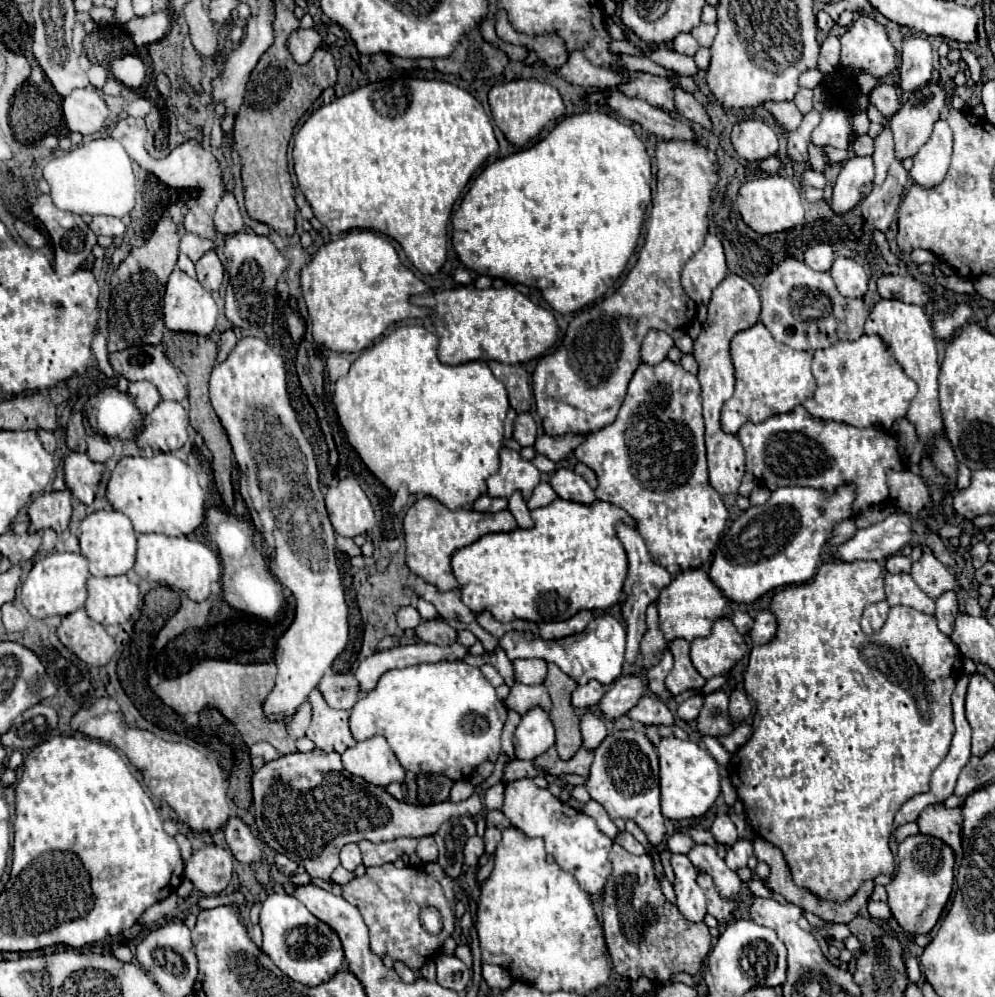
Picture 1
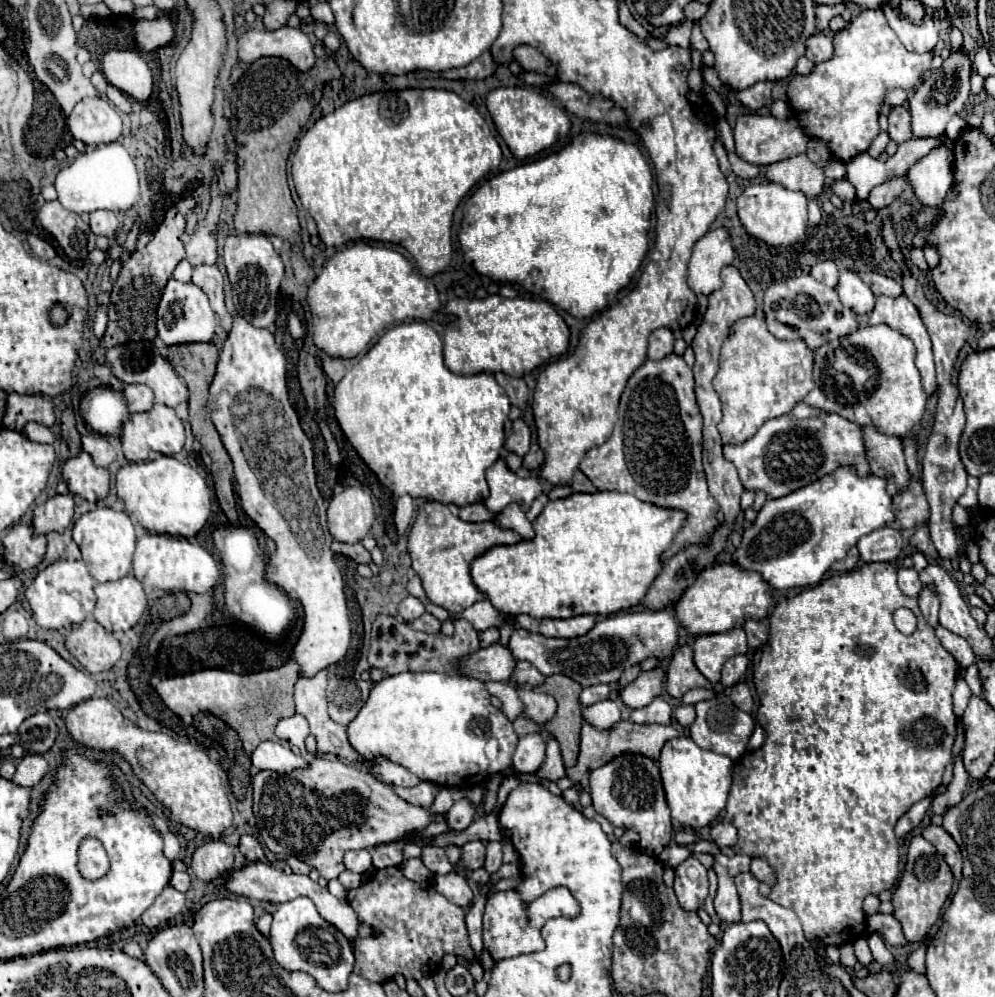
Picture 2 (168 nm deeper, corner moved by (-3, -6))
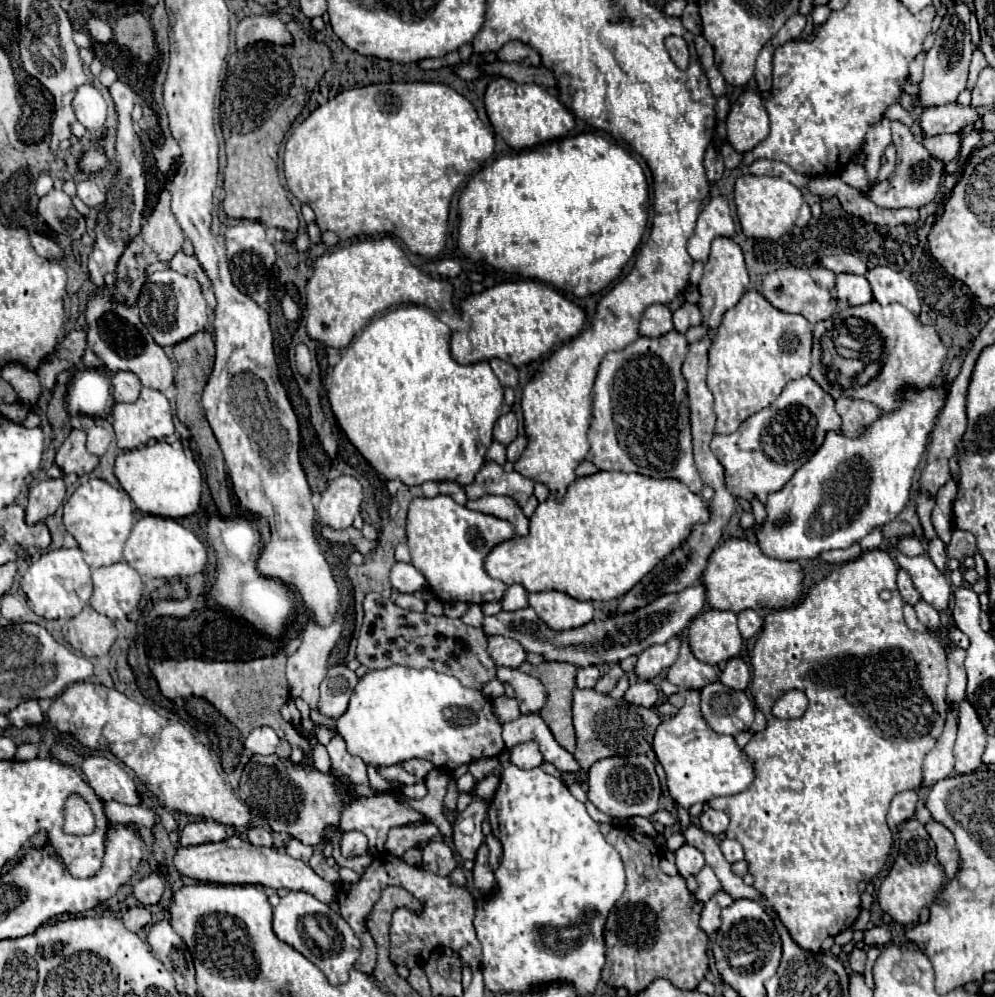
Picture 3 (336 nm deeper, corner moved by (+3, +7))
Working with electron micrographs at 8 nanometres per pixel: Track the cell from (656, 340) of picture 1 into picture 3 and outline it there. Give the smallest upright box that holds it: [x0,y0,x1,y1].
[640,304,672,336]

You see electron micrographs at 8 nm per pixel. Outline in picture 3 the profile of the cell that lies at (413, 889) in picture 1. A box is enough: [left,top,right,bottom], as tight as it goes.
[338,852,482,974]

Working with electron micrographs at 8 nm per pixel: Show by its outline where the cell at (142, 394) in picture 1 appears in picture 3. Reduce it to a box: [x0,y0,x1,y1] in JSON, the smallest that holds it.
[112,372,142,402]

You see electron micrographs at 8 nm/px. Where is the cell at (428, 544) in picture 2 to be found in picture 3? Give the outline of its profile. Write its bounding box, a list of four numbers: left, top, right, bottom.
[406,494,516,604]

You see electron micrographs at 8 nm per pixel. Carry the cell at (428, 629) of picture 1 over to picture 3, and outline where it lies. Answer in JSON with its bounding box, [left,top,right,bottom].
[394,594,426,612]

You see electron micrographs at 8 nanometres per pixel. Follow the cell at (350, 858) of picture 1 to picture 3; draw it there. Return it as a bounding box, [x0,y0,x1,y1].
[342,832,368,858]

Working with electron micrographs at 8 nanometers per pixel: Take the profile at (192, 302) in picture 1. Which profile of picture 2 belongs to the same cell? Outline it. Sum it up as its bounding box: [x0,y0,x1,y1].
[156,279,216,345]

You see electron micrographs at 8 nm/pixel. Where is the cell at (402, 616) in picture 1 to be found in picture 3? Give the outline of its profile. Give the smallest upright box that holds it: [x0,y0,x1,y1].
[390,562,426,594]

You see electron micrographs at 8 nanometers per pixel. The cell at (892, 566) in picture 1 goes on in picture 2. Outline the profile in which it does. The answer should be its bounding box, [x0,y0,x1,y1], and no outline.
[898,567,922,597]

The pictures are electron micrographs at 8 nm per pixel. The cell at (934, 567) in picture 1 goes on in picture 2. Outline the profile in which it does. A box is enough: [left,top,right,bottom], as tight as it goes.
[918,585,940,627]

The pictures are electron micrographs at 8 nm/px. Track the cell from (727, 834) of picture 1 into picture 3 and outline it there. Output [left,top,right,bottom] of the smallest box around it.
[700,808,728,836]

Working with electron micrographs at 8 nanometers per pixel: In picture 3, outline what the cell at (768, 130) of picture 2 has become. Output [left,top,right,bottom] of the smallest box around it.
[726,92,770,154]

